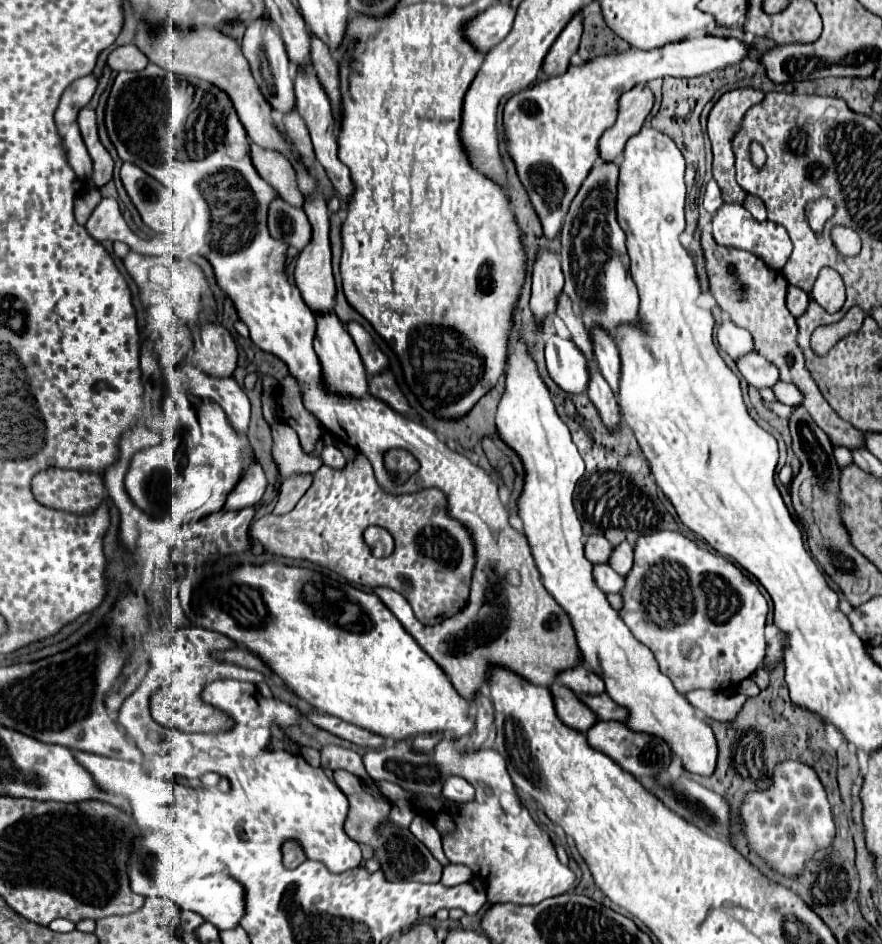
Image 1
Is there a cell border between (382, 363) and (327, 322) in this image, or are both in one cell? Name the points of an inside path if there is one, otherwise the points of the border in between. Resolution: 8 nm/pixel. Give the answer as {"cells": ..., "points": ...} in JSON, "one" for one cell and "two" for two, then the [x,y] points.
{"cells":"two","points":[[346,325],[348,333],[352,336],[357,350],[360,352],[369,377]]}

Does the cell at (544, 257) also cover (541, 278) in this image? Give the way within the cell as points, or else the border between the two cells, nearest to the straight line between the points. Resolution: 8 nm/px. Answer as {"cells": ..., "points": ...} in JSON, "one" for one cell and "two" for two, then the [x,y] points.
{"cells":"one","points":[[546,268]]}

